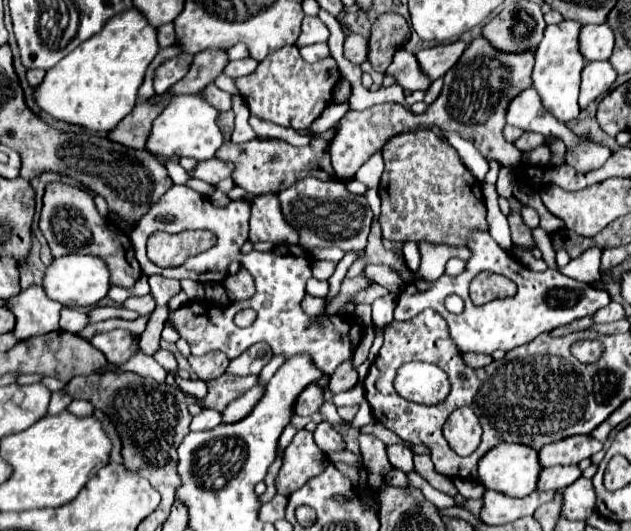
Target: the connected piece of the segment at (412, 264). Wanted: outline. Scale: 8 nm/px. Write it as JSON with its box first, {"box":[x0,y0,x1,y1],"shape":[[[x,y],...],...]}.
{"box":[404,242,420,272],"shape":[[[406,242],[404,244],[404,258],[406,258],[406,266],[416,272],[420,266],[420,250],[416,242]]]}

